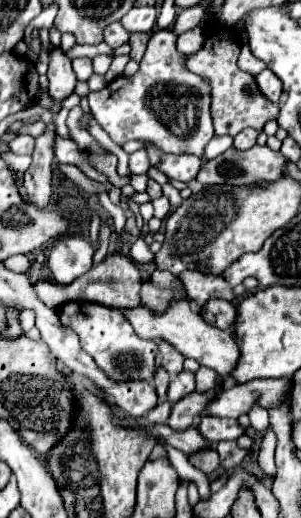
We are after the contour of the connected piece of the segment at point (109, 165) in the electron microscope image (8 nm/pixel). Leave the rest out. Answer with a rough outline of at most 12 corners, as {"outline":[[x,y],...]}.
{"outline":[[88,154],[92,166],[116,186],[130,184],[130,176],[118,174],[118,158]]}

